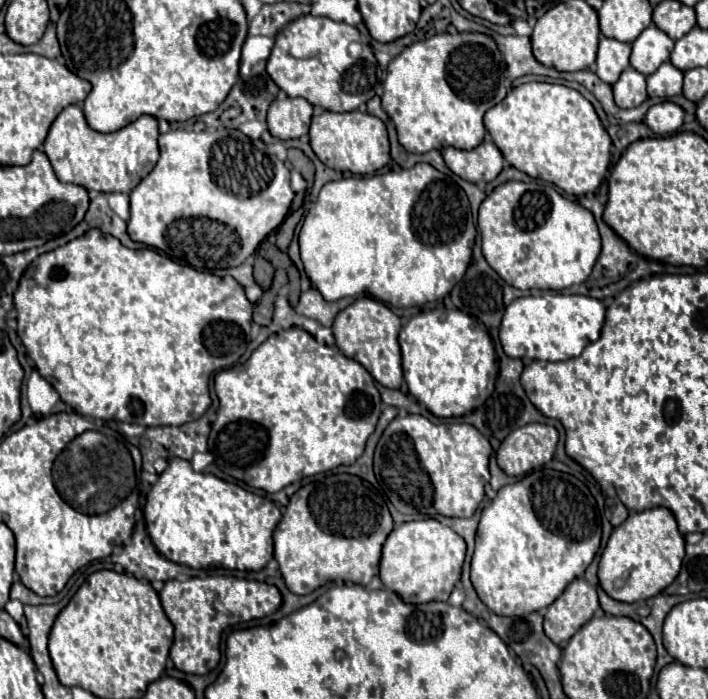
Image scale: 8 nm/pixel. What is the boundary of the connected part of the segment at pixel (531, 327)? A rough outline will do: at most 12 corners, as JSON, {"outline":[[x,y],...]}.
{"outline":[[586,295],[514,299],[508,357],[564,361],[600,337],[606,307]]}

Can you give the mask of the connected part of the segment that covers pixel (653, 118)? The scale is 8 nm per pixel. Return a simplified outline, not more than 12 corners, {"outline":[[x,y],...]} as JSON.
{"outline":[[672,101],[648,109],[644,123],[656,135],[672,135],[684,109]]}

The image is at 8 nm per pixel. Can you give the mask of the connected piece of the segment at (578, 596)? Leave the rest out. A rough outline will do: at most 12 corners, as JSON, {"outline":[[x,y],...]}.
{"outline":[[574,579],[544,615],[544,633],[566,647],[598,609],[596,589]]}

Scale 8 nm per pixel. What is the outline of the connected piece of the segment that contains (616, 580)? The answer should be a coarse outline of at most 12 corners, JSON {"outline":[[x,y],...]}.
{"outline":[[654,507],[618,525],[600,587],[634,603],[678,575],[684,539]]}

